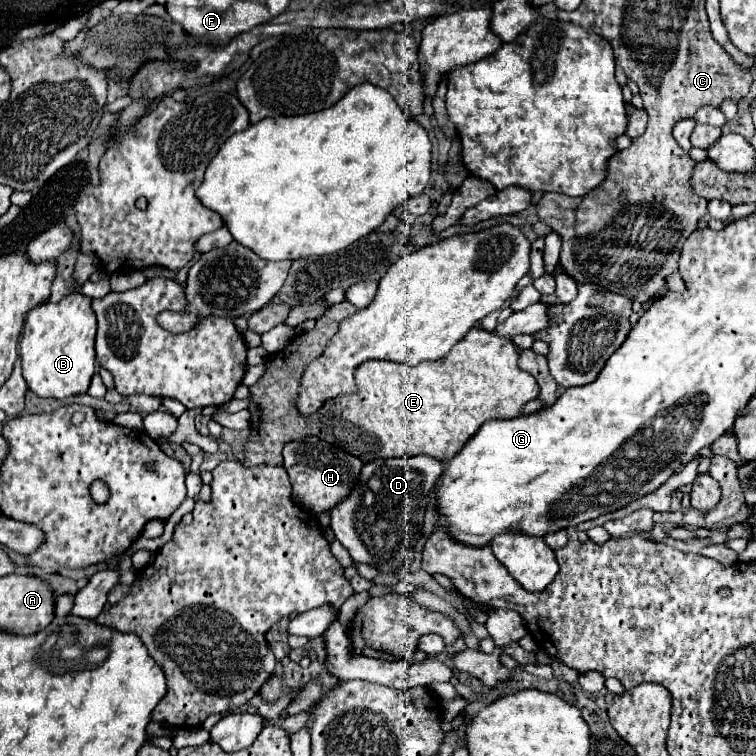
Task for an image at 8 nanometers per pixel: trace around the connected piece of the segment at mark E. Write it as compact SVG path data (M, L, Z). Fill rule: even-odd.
M347 300L333 304L317 318L313 330L297 334L273 360L269 358L267 372L251 386L251 438L245 444L247 466L281 464L283 444L303 436L319 436L359 456L363 462L417 454L451 460L487 420L515 418L521 414L525 402L539 396L535 378L517 366L519 348L515 348L511 338L477 326L441 360L427 360L413 368L387 360L367 360L359 364L355 368L355 394L331 398L315 414L301 416L297 410L297 388L303 370L323 354L325 346L339 330L339 324L353 312L357 312L357 308ZM353 426L361 428L365 436L351 436L357 434Z

